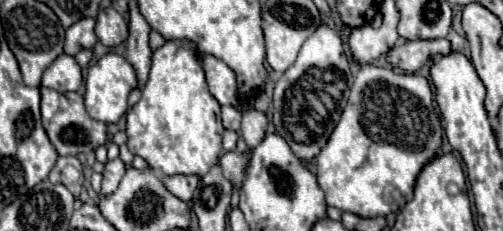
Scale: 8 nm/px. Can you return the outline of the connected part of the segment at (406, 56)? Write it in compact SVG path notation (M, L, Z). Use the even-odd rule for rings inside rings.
M416 40L416 42L402 42L396 44L384 58L394 68L400 68L404 72L416 72L428 58L436 58L440 54L448 54L450 42L440 40Z

